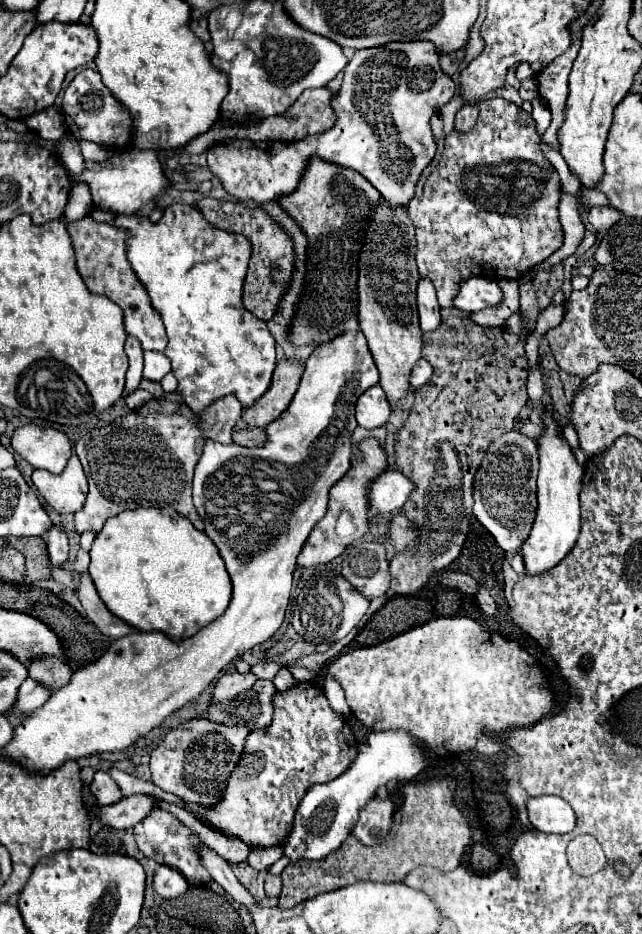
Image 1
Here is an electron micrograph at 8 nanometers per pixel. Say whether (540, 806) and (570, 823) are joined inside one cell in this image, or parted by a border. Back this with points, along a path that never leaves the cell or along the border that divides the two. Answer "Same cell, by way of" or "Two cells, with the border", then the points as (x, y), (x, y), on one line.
Same cell, by way of (557, 812)

